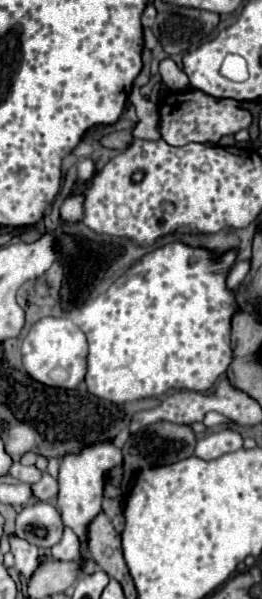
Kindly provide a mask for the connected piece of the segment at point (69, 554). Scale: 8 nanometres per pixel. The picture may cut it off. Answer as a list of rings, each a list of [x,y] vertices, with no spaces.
[[[71,528],[63,530],[63,538],[51,548],[55,560],[75,560],[79,556],[79,538]]]

